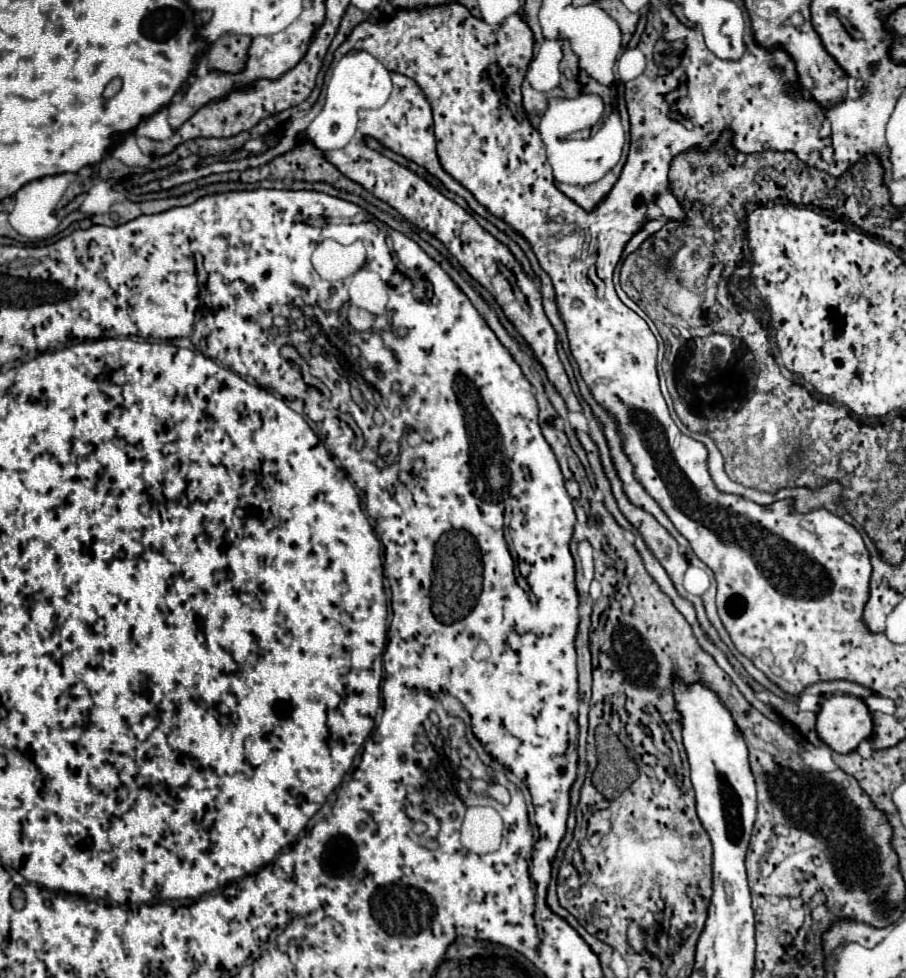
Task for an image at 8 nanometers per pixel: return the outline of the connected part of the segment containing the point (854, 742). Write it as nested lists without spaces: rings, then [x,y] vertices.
[[[830,695],[816,713],[816,733],[836,753],[850,753],[872,733],[872,715],[858,697]]]

